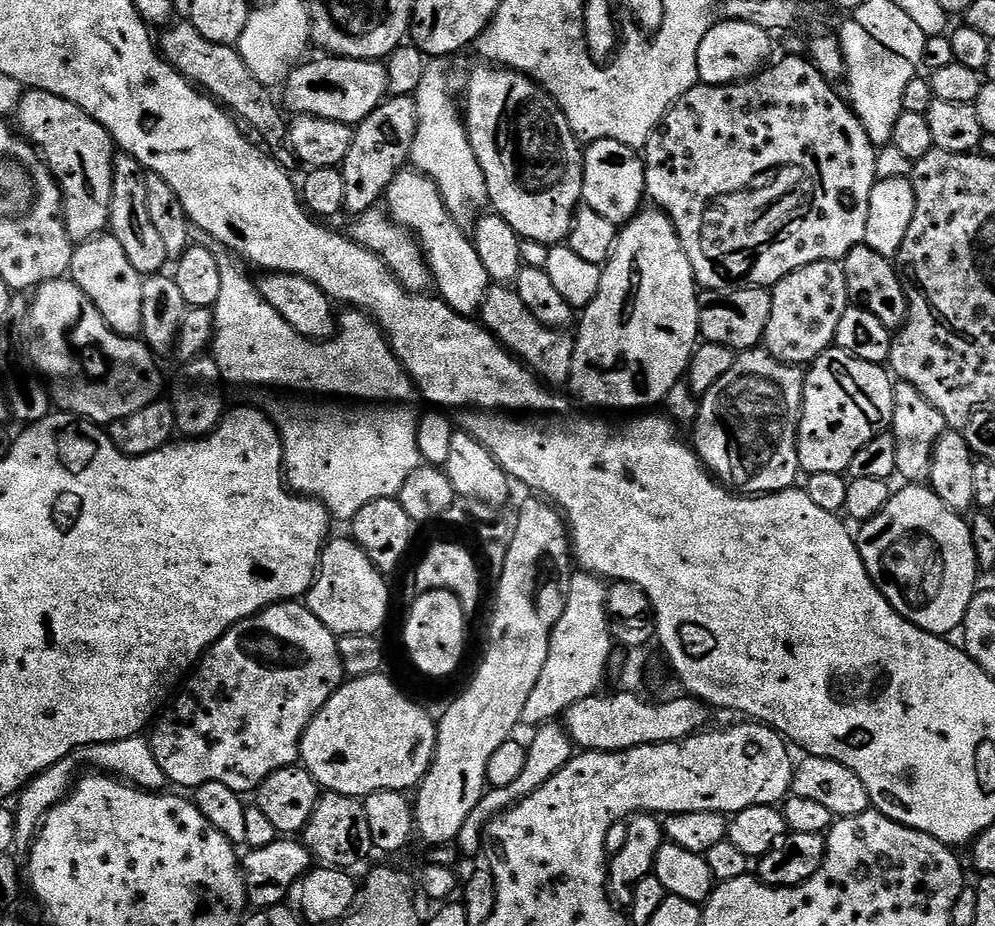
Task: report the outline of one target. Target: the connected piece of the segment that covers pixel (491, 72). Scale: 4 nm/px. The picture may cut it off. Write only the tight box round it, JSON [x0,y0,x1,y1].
[462,66,584,246]

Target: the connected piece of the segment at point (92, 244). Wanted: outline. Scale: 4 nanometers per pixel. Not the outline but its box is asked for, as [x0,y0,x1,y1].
[70,234,144,337]

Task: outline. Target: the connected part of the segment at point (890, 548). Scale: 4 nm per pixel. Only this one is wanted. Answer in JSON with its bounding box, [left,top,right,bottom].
[855,486,978,638]

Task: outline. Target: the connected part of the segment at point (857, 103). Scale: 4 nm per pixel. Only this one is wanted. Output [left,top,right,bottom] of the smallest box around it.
[838,18,918,146]

